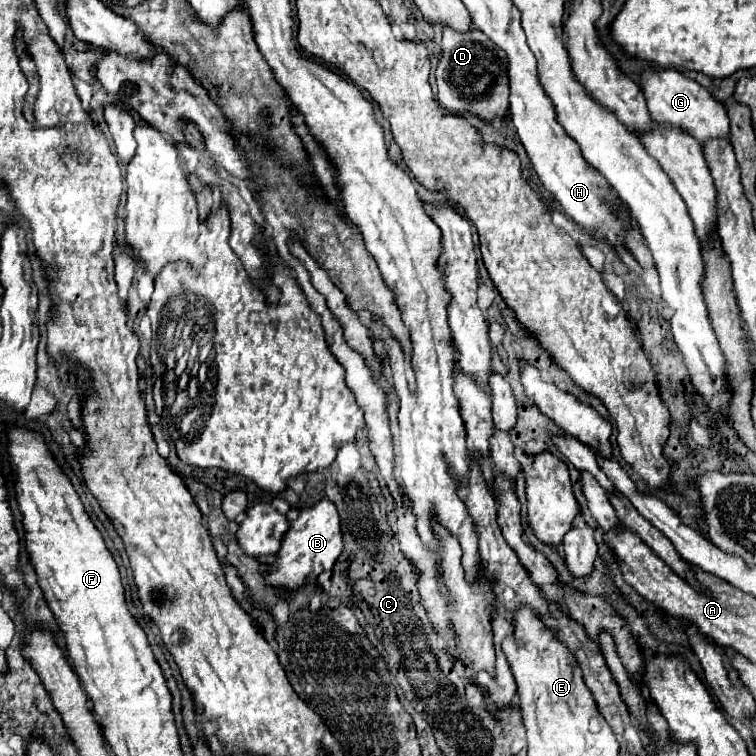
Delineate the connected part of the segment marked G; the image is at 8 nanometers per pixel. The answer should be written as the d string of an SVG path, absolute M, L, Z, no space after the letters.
M659 70L659 72L643 72L641 74L641 90L647 98L647 108L651 118L663 126L675 126L685 130L689 136L697 138L697 142L705 144L713 138L731 140L729 130L729 116L725 106L715 100L709 90L699 86L695 80L685 78L677 70Z

